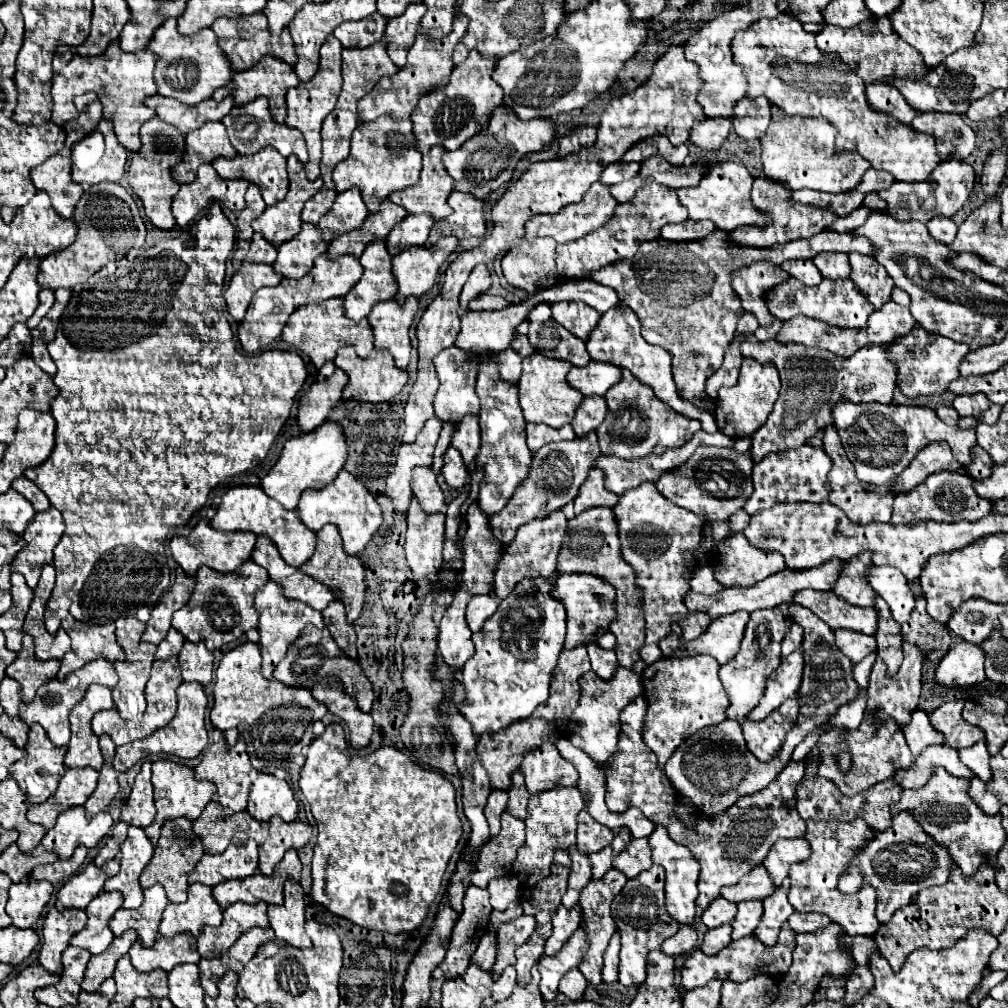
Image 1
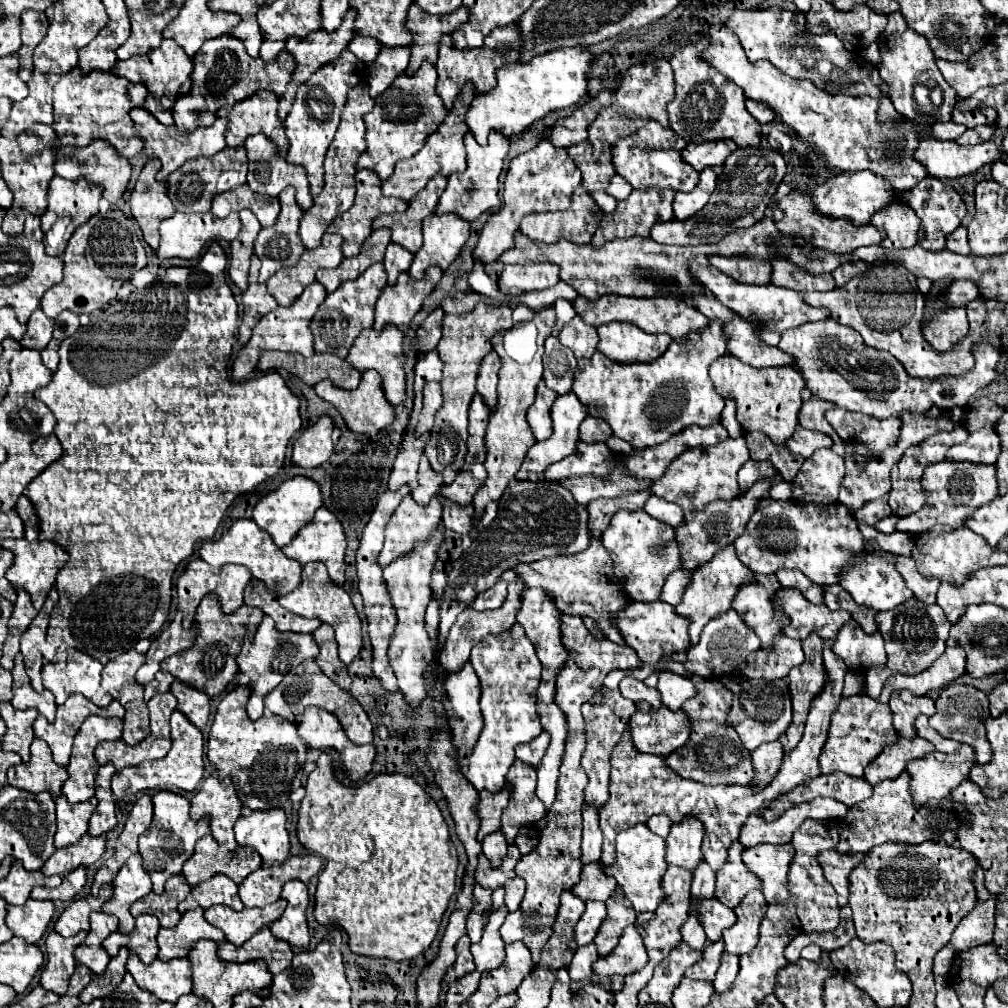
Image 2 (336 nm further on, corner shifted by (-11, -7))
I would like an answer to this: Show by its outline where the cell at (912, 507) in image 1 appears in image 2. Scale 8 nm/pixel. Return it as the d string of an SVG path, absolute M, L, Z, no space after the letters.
M943 460L939 464L933 464L925 470L921 484L923 484L923 492L927 496L927 504L919 512L899 518L897 520L899 532L921 536L923 532L931 530L937 524L951 526L951 528L963 528L967 522L967 516L971 516L971 512L975 512L975 508L989 504L991 500L995 500L999 496L995 466L973 464L973 462Z

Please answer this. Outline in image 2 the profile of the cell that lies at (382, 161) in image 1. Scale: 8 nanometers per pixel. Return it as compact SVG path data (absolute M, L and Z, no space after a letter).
M359 170L355 174L357 178L357 196L355 196L355 204L343 212L339 216L339 220L335 218L335 222L327 228L327 232L333 232L333 234L341 234L343 236L343 256L345 258L353 258L359 254L361 246L363 246L363 240L367 240L367 236L371 234L371 222L377 214L393 214L393 212L405 212L407 210L407 202L405 200L395 200L395 198L385 198L383 192L381 192L381 184L383 180L379 176L375 176L375 172L371 170Z

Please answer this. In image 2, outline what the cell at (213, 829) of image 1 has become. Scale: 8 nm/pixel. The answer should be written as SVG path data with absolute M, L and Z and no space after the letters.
M207 834L197 842L195 854L187 860L181 872L185 874L189 884L201 884L203 880L209 880L215 874L225 874L233 882L241 884L243 878L255 872L259 866L261 856L255 850L251 850L251 854L241 858L239 854L225 850L219 844L215 846L213 836Z

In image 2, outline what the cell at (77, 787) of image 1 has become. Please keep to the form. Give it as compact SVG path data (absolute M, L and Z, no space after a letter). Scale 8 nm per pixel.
M65 796L57 798L57 834L55 834L57 848L65 848L81 840L81 836L89 828L89 818L95 812L95 804L97 798L79 804L69 804Z

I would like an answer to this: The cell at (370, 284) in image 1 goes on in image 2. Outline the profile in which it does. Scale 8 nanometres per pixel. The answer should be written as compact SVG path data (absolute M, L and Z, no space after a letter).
M379 262L371 264L371 268L363 272L363 276L349 280L347 284L343 284L343 288L331 292L311 322L311 330L315 336L315 352L331 352L337 354L339 358L345 358L359 332L373 326L375 302L385 286L387 286L387 274L383 272L383 264Z

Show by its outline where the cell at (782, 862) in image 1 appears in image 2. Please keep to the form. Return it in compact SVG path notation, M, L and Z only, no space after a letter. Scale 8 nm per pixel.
M759 844L753 848L745 848L743 852L743 862L747 864L747 868L763 880L761 892L769 904L789 900L787 868L791 866L791 856L795 856L791 844Z

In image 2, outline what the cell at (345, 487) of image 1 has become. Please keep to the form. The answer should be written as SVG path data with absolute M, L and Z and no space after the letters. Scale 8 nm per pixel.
M319 508L319 512L315 514L315 518L299 530L299 534L293 538L291 544L287 544L283 548L283 552L295 560L299 560L301 564L307 564L307 562L313 562L313 560L321 560L327 564L329 568L329 576L335 584L343 586L345 582L345 548L347 548L347 538L345 538L345 532L343 532L343 526L339 522L339 518L329 510L329 508Z

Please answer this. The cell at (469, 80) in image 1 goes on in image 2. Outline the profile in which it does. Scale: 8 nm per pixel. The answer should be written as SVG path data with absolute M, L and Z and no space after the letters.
M465 90L461 92L461 100L455 100L453 108L447 114L447 120L443 120L443 124L439 124L439 128L427 138L427 144L411 158L401 160L399 164L395 164L395 172L383 182L383 194L385 196L395 196L401 200L411 200L419 190L423 190L427 186L427 182L435 176L435 174L443 174L449 176L453 172L463 172L465 170L465 146L463 146L463 136L469 132L467 124L465 124L465 112L471 104L469 100L471 96L465 98Z

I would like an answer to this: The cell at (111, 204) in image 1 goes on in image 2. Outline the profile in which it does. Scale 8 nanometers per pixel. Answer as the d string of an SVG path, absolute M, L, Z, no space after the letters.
M111 212L111 214L95 214L87 224L79 226L75 236L71 236L69 240L69 246L63 254L63 262L65 262L65 268L63 268L63 280L61 284L55 284L51 286L45 296L41 298L41 308L43 312L49 316L49 318L55 318L61 310L73 310L75 314L91 314L93 310L99 310L103 304L111 302L115 296L117 296L117 290L121 286L121 282L127 280L127 272L125 268L131 268L131 270L139 270L139 268L145 268L147 264L147 256L145 256L145 248L143 248L143 234L139 232L139 224L135 224L133 218L125 216L123 212Z

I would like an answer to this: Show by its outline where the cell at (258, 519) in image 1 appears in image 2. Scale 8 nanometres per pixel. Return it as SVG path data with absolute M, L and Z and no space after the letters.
M239 518L233 522L233 526L229 528L229 532L225 536L221 536L219 540L213 540L211 546L203 546L199 548L199 556L215 566L221 568L223 564L241 564L247 566L249 572L263 580L267 584L267 588L275 594L275 596L285 596L287 592L295 590L299 586L301 580L301 570L303 566L297 560L291 560L289 556L283 556L283 550L275 548L271 536L267 536L267 532L263 532L263 528L259 528L255 524L255 520L249 518Z

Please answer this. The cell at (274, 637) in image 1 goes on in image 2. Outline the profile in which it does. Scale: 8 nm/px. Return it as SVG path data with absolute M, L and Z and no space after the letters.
M263 616L259 628L253 632L253 636L247 632L241 652L237 656L237 664L239 670L243 674L249 676L249 684L251 684L251 698L247 704L247 714L251 720L257 720L259 716L263 716L263 708L265 708L265 696L277 688L277 684L283 680L283 676L287 672L291 672L291 668L299 666L305 658L315 658L319 656L319 646L315 644L313 634L293 634L293 632L279 632L275 628L275 624L271 624L271 616Z

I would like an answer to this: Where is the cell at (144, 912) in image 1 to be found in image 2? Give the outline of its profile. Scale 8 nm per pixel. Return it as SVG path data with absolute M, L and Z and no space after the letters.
M143 914L137 918L135 930L131 934L113 932L105 942L105 950L115 956L121 946L127 946L129 950L137 952L143 964L151 964L157 958L157 932L159 932L159 920L151 914Z

